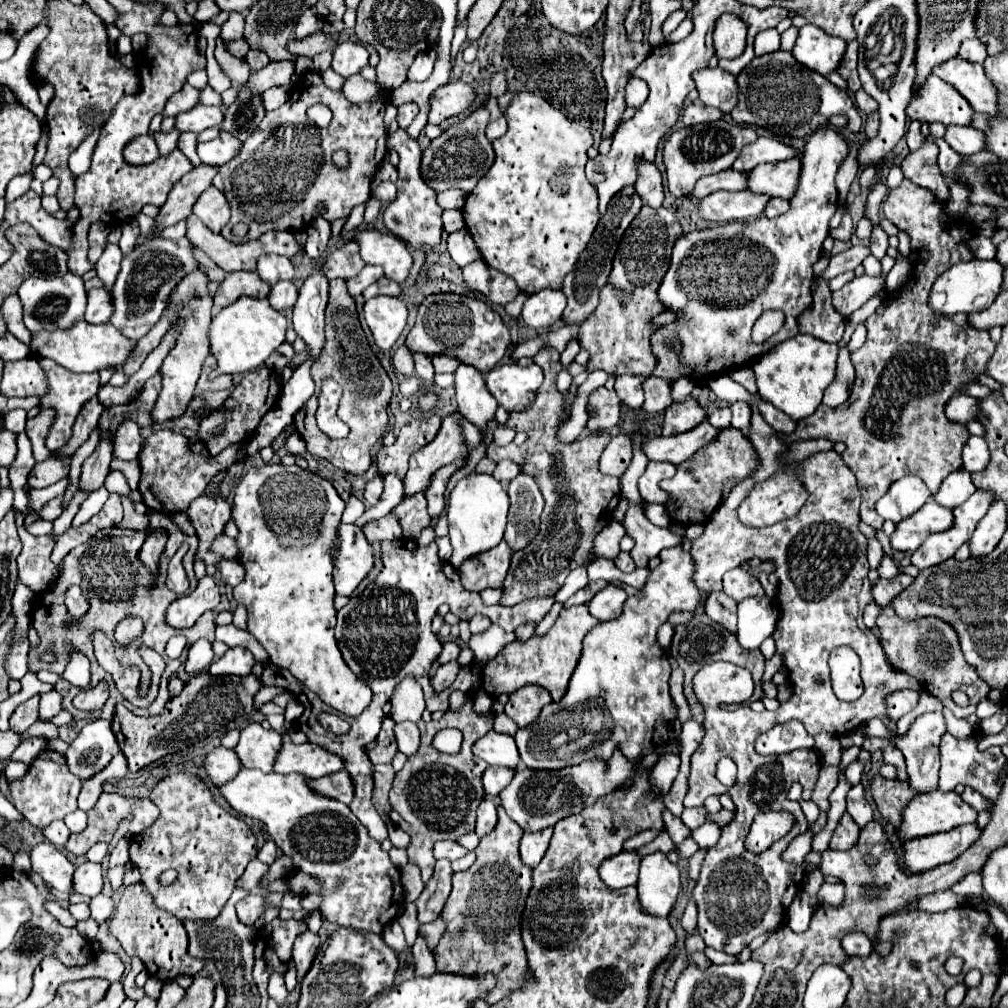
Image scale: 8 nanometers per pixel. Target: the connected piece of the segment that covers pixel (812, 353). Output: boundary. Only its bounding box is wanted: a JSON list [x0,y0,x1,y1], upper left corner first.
[753,334,839,420]

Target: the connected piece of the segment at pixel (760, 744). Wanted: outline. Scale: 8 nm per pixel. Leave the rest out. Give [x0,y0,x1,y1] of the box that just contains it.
[755,720,814,754]

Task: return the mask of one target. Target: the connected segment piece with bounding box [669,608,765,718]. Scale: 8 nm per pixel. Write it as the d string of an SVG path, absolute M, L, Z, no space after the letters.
M701 608L695 610L693 618L691 618L687 624L675 626L675 634L673 634L673 640L671 640L669 656L675 658L675 654L677 654L677 664L679 664L679 666L683 668L683 672L685 672L685 694L687 694L687 700L689 700L693 718L699 718L699 700L697 700L697 696L693 694L693 676L699 672L701 666L711 664L711 662L717 662L717 660L735 662L737 666L747 668L747 670L753 674L753 680L755 680L755 694L753 694L753 700L761 700L761 696L763 696L763 690L761 690L761 676L763 676L763 666L765 666L763 654L761 654L759 650L755 650L755 652L741 650L741 646L737 646L737 638L735 638L733 634L729 634L725 628L713 624L711 618L709 618Z

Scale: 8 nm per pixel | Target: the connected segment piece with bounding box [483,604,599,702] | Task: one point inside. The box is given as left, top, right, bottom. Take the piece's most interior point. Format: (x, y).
(549, 661)

